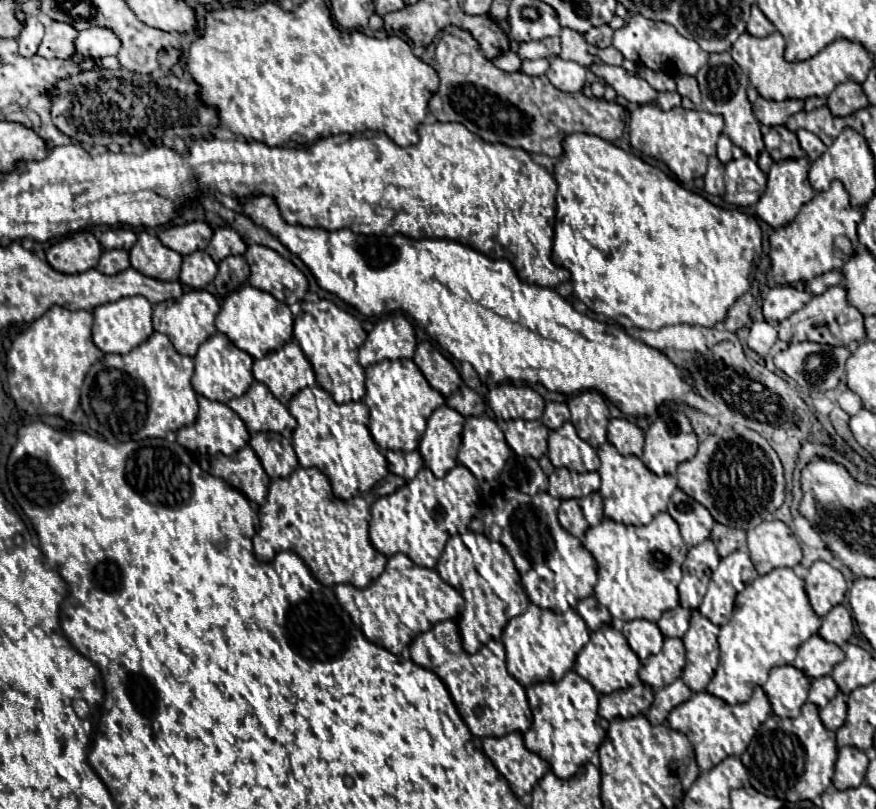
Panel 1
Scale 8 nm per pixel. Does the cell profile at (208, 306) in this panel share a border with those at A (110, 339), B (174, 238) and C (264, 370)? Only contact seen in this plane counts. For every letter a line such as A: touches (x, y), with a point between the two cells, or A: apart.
A: touches (151, 319)
B: apart
C: apart

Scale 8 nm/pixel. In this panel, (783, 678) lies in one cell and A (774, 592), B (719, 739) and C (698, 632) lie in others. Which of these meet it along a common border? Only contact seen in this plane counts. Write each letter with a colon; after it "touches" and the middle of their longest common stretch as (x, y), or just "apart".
A: touches (772, 668)
B: touches (767, 698)
C: apart

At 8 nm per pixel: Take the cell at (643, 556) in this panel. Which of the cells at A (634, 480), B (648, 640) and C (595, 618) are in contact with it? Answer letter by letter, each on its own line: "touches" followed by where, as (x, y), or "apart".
A: touches (634, 524)
B: touches (639, 618)
C: touches (604, 606)

